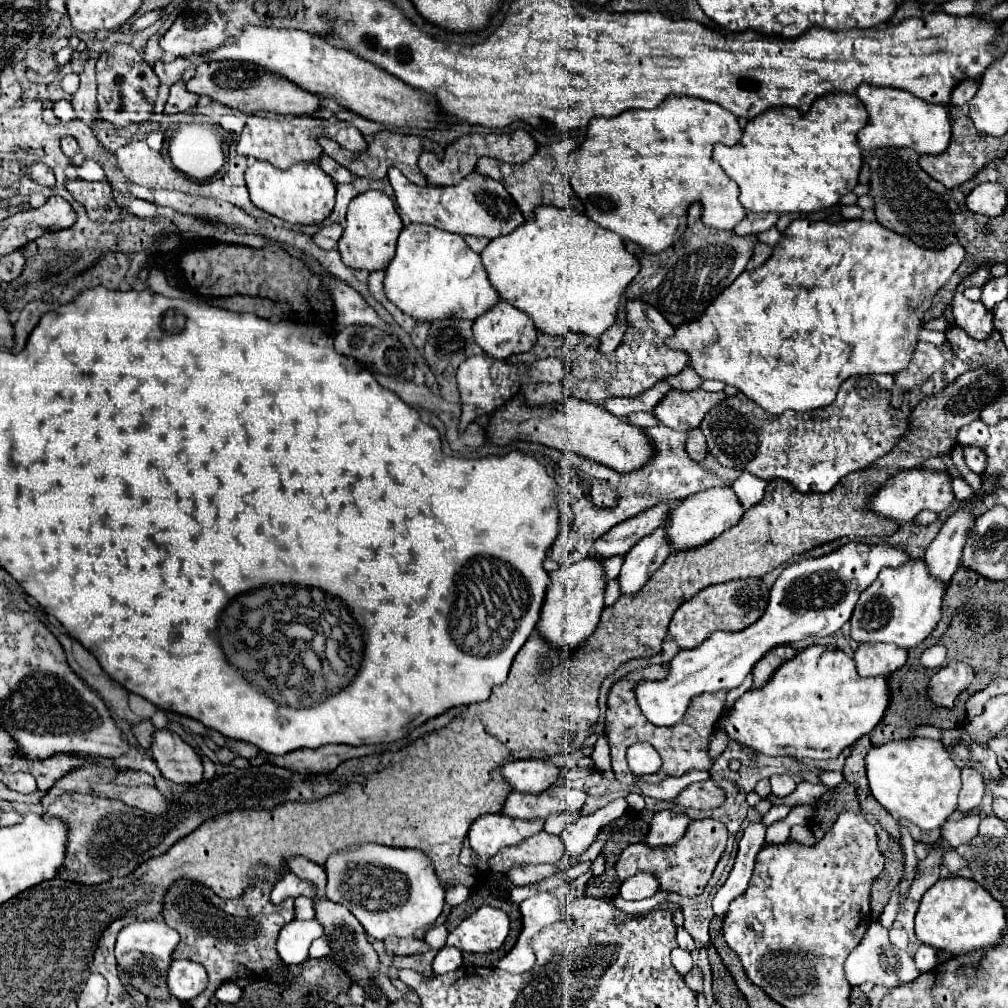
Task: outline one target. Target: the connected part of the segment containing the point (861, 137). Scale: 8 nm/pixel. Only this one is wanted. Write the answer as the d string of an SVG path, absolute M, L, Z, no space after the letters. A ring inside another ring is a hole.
M860 86L856 90L856 96L862 100L870 116L868 124L858 132L858 142L862 150L874 152L878 148L912 148L918 154L938 156L948 148L952 138L948 108L928 104L916 98L914 94L908 94L904 90L894 90L894 88Z

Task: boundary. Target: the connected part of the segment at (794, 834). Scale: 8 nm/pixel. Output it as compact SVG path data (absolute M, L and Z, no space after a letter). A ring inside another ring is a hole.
M792 826L790 828L790 838L800 842L800 844L806 844L806 846L812 846L816 842L808 826Z

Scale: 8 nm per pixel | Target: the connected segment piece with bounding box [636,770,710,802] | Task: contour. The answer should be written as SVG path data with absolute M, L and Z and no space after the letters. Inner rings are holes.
M688 770L686 774L682 774L678 778L664 778L658 784L638 782L636 788L644 796L652 796L652 798L658 798L658 800L664 800L664 802L672 802L682 788L686 788L692 782L700 782L700 780L708 780L708 778L710 778L710 774L706 770Z

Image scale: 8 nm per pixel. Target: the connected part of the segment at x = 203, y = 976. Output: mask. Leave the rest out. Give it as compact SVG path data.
M174 960L168 968L168 990L180 1002L188 1002L204 992L208 986L208 974L202 964L192 960Z

